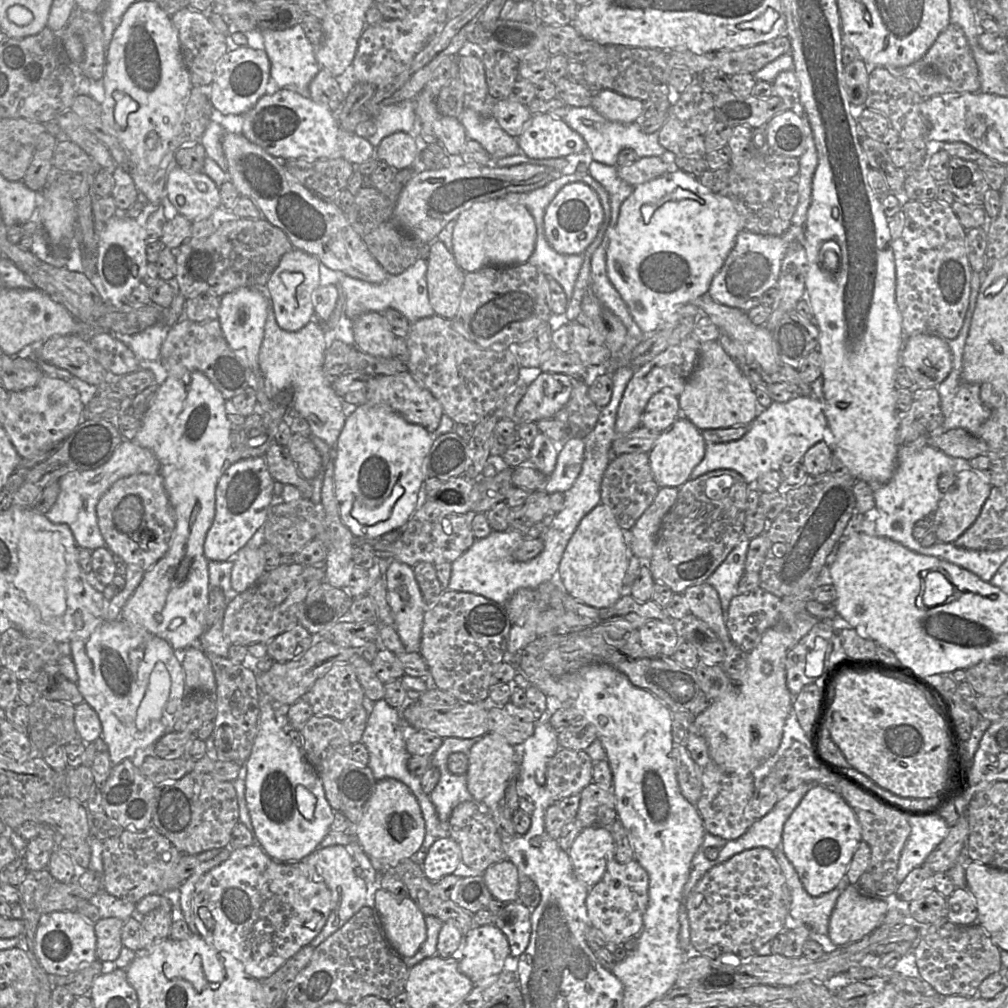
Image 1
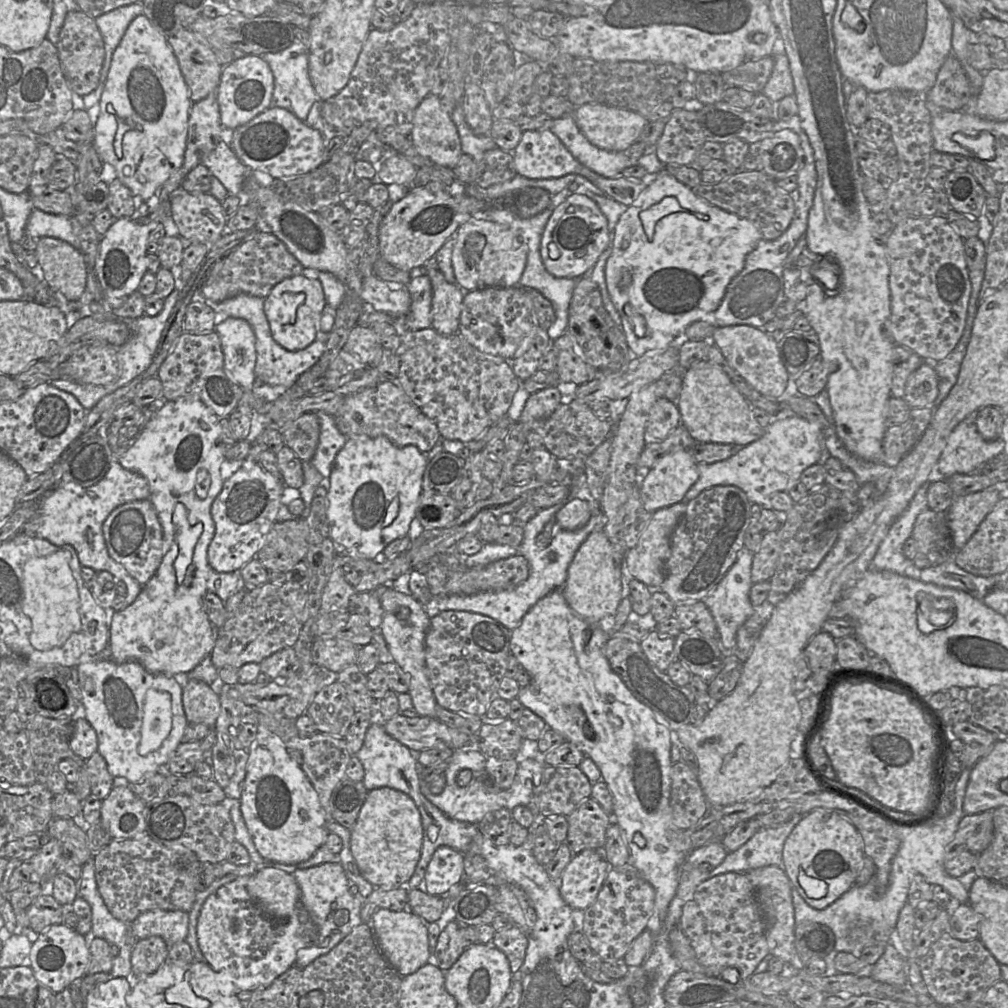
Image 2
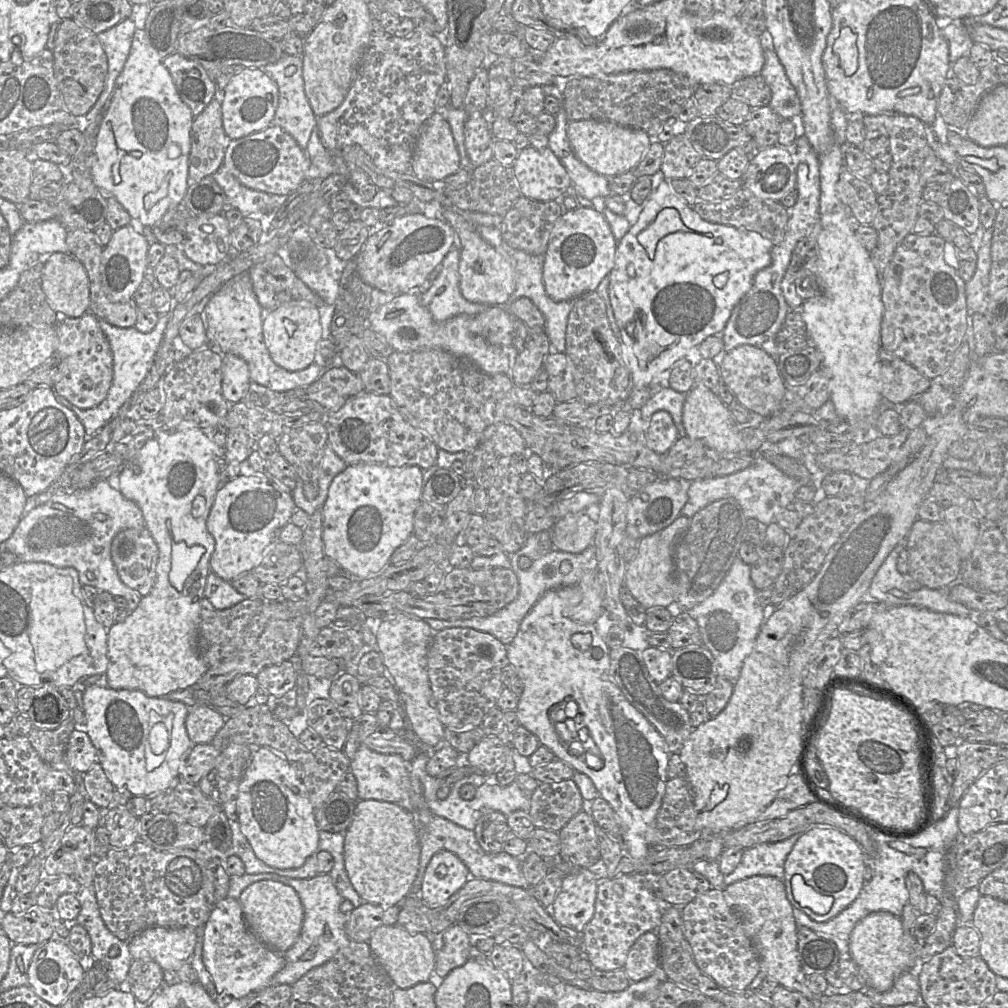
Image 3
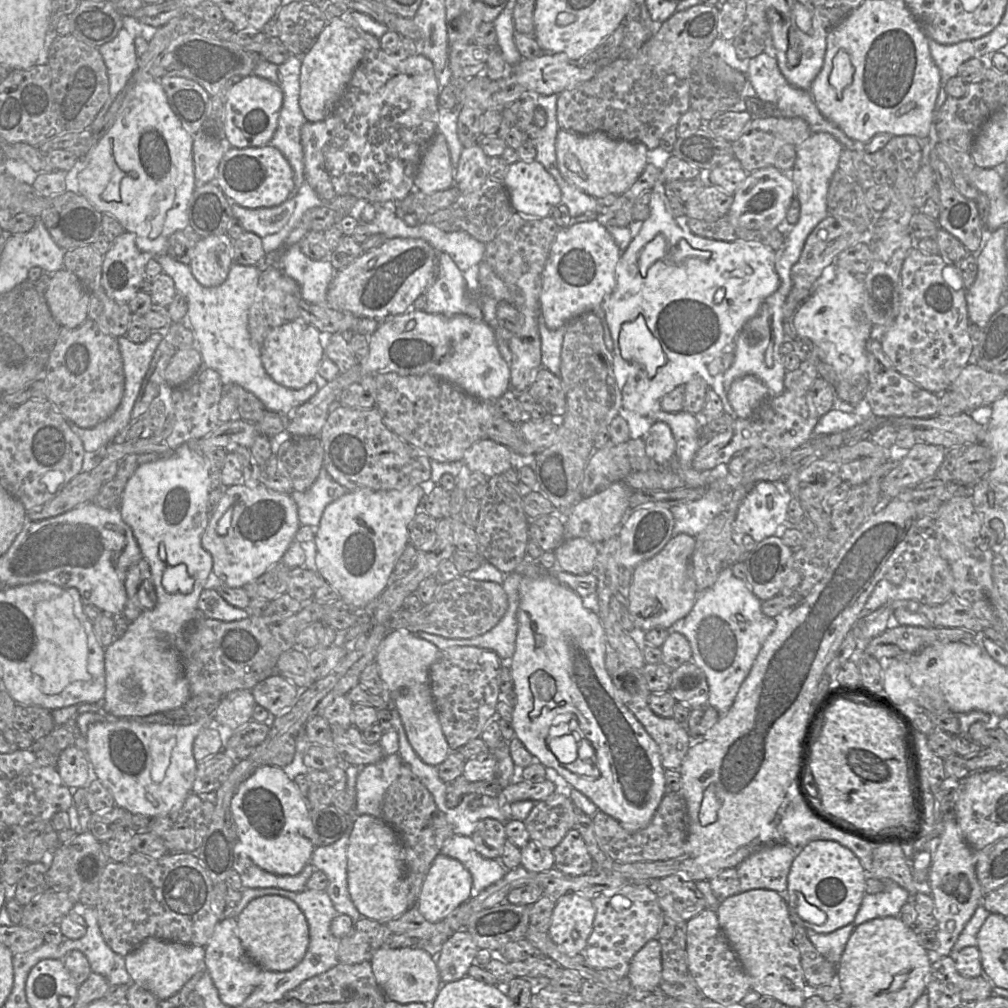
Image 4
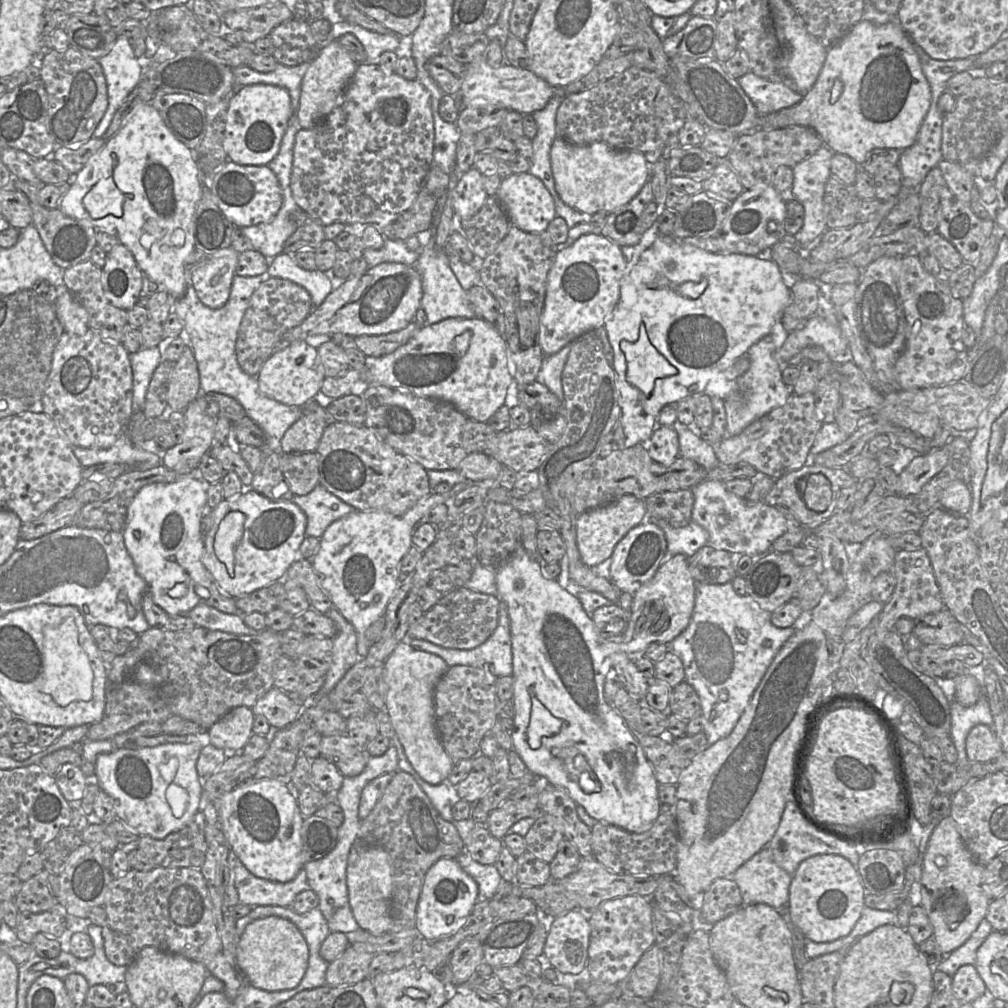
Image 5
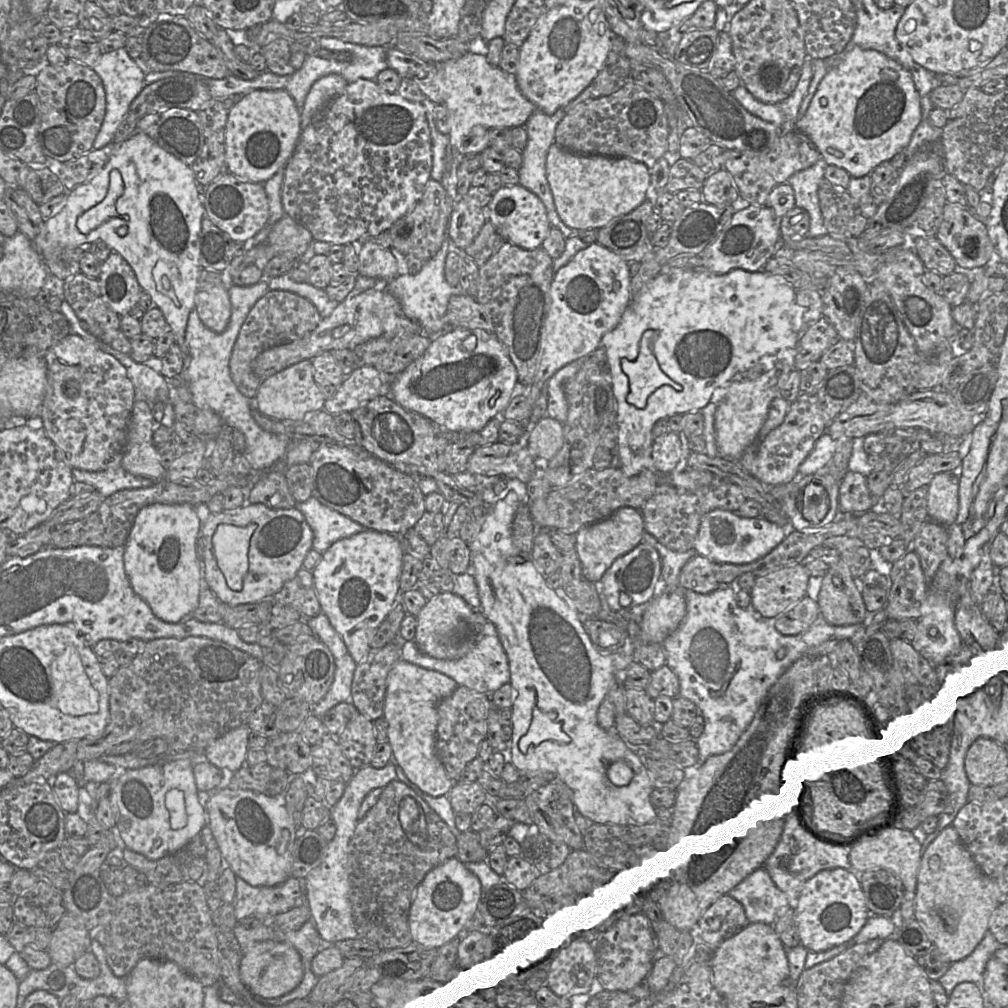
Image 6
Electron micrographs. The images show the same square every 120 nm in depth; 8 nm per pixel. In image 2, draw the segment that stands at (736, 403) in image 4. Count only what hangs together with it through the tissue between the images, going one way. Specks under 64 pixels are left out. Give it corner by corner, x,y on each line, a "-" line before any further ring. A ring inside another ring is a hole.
749,325
714,327
712,342
720,350
729,367
762,396
779,400
788,386
788,373
784,367
774,337

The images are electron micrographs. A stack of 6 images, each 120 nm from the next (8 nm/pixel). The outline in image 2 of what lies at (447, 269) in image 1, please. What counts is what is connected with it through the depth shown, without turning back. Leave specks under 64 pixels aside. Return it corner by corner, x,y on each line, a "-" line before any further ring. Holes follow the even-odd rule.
438,268
426,270
426,274
432,286
432,327
445,336
458,333
465,292
449,283

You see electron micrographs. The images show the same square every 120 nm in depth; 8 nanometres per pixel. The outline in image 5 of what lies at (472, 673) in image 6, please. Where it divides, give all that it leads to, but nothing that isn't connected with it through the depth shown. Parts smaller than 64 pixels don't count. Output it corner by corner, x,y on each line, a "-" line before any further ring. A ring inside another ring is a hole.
500,601
498,624
481,645
473,649
451,649
438,646
427,640
407,638
414,648
441,657
450,666
467,665
481,667
490,664
490,672
500,678
512,675
512,648
510,635
510,620
507,605

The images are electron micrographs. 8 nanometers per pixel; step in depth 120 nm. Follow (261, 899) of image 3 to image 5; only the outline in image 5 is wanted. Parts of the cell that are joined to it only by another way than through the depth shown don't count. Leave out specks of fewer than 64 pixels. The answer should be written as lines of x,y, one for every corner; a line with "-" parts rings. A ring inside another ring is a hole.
268,916
249,923
239,938
236,965
241,976
253,987
276,992
296,988
308,965
308,945
299,929
289,920

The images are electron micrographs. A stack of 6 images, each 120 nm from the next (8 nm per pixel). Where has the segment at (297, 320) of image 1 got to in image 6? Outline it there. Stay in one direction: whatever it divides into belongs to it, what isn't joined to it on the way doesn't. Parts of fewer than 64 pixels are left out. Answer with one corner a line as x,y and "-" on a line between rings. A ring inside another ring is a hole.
302,360
262,381
256,395
256,410
278,420
300,421
307,413
321,410
324,405
325,398
314,380
311,360

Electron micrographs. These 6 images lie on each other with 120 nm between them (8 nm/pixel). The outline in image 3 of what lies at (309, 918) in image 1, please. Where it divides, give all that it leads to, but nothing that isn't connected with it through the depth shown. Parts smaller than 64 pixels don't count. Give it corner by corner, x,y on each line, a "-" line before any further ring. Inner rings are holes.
230,896
215,903
209,919
203,927
203,963
215,985
217,996
229,996
240,999
249,993
257,993
270,985
271,979
284,965
284,953
280,953
263,944
248,928
240,901

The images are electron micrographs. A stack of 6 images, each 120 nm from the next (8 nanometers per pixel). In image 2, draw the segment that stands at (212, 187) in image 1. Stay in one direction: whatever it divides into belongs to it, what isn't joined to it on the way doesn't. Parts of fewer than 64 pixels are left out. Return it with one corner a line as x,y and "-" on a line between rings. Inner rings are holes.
178,188
171,194
170,203
184,248
193,242
211,246
226,231
222,203
211,193
190,194

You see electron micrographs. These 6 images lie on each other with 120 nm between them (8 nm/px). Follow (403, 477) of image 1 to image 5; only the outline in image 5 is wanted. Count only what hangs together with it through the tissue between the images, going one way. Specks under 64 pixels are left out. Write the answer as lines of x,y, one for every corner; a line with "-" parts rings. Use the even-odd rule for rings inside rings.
431,491
402,516
394,516
383,510
355,509
325,530
317,553
309,560
323,590
333,606
353,625
357,638
384,615
387,604
398,588
401,561
412,545
411,535
415,525
428,521
430,509
446,501
444,496

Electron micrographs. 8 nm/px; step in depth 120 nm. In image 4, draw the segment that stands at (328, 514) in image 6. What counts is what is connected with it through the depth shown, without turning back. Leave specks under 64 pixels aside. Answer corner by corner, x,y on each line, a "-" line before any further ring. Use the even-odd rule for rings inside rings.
322,467
315,482
308,490
304,492
293,490
290,493
297,505
300,524
316,528
326,506
340,498
347,491

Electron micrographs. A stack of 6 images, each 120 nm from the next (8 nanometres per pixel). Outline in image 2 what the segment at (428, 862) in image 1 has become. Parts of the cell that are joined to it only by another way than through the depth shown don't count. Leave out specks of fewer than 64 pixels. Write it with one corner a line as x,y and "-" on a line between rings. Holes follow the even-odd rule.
449,846
438,847
424,876
424,891
430,895
442,896
463,881
463,854

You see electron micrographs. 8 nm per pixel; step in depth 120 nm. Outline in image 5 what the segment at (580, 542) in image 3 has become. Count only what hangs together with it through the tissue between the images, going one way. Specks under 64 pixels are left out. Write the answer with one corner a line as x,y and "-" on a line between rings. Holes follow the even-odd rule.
611,557
596,567
585,566
581,560
577,565
569,565
569,578
577,585
596,591
611,602
616,602
620,592
610,580

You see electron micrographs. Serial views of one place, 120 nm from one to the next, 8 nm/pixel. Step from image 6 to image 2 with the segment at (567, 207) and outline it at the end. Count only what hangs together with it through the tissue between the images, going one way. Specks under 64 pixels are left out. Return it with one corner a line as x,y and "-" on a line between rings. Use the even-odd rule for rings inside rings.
588,103
573,110
575,122
588,141
608,151
625,151
641,136
647,120
640,114

